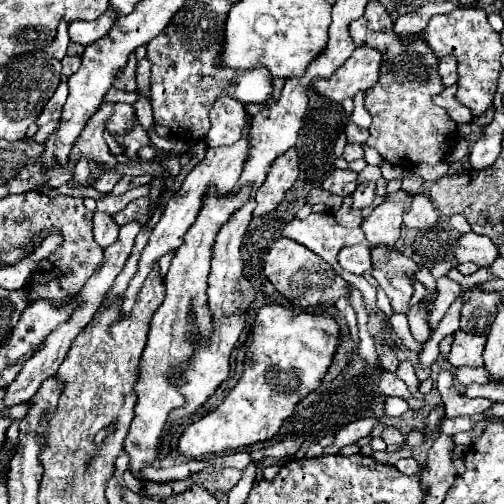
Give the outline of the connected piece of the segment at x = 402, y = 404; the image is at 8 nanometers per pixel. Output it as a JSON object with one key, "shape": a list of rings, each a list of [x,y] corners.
{"shape":[[[388,398],[386,400],[386,414],[390,418],[398,418],[408,410],[408,402],[404,398]]]}

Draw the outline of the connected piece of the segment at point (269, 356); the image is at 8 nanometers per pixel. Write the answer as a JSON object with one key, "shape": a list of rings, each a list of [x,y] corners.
{"shape":[[[278,304],[260,308],[252,324],[252,342],[246,350],[242,378],[214,412],[192,422],[182,432],[178,442],[180,454],[204,458],[272,438],[294,406],[320,386],[338,346],[340,326],[326,312],[294,312]]]}

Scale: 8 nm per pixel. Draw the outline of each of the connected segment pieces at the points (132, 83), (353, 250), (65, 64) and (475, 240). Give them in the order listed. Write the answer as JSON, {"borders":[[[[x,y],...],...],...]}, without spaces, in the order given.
{"borders":[[[[128,56],[128,64],[116,74],[116,80],[112,82],[114,88],[124,92],[136,92],[136,56]]],[[[356,244],[356,246],[346,246],[340,250],[338,254],[338,262],[344,270],[352,272],[352,274],[364,274],[366,270],[372,268],[370,262],[370,250],[364,244]]],[[[66,56],[62,60],[62,76],[72,76],[72,72],[76,72],[76,68],[80,66],[80,56]]],[[[474,232],[462,234],[454,252],[458,262],[474,262],[476,266],[488,266],[498,258],[498,248],[492,240]]]]}

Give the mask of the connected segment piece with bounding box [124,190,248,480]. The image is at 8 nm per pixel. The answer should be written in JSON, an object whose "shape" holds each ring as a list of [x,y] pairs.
{"shape":[[[214,190],[208,192],[204,198],[204,208],[200,210],[196,222],[190,226],[190,230],[184,236],[184,244],[176,250],[176,256],[172,258],[170,270],[164,276],[166,286],[166,298],[162,306],[156,310],[152,324],[150,324],[150,340],[146,342],[142,362],[140,362],[140,380],[136,384],[138,392],[138,404],[136,404],[136,416],[130,424],[128,436],[124,440],[124,450],[130,456],[130,472],[142,480],[140,468],[146,464],[152,464],[158,460],[158,438],[162,434],[162,428],[166,424],[166,418],[172,410],[180,408],[184,404],[184,398],[176,390],[176,386],[170,382],[170,372],[176,366],[182,366],[192,356],[192,334],[200,332],[202,336],[210,336],[212,322],[208,316],[206,306],[206,280],[208,280],[208,268],[212,260],[212,240],[216,238],[216,232],[220,230],[220,224],[228,222],[228,216],[232,216],[232,210],[240,208],[240,204],[248,200],[246,192],[238,194],[226,194],[218,196]]]}

